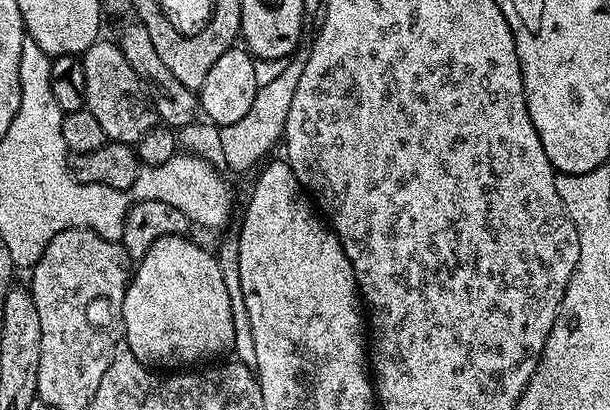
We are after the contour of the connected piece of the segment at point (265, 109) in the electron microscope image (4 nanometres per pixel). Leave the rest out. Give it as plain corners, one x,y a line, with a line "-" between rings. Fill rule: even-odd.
310,49
295,51
288,61
287,67
277,80
260,86
253,106
237,124
220,127
221,147
225,166
237,172
243,172
253,167
261,158
266,159
273,146
282,141
285,121
288,120
290,105
293,104
294,93
305,70
305,64
311,55

